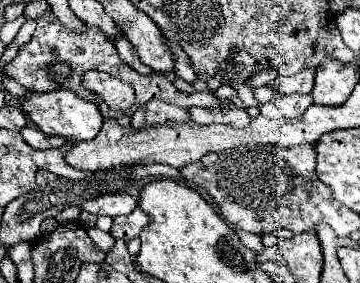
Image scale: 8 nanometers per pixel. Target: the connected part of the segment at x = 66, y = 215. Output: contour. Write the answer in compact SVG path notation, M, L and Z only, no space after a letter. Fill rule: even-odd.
M69 206L69 208L65 208L65 210L62 210L57 214L57 221L60 221L60 224L77 222L79 214L81 214L81 208L77 208L77 206Z

